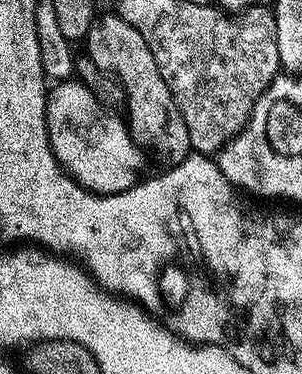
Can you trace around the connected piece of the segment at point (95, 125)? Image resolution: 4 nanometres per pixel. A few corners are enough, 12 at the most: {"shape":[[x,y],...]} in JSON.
{"shape":[[79,79],[45,98],[58,165],[93,193],[136,185],[141,146]]}

